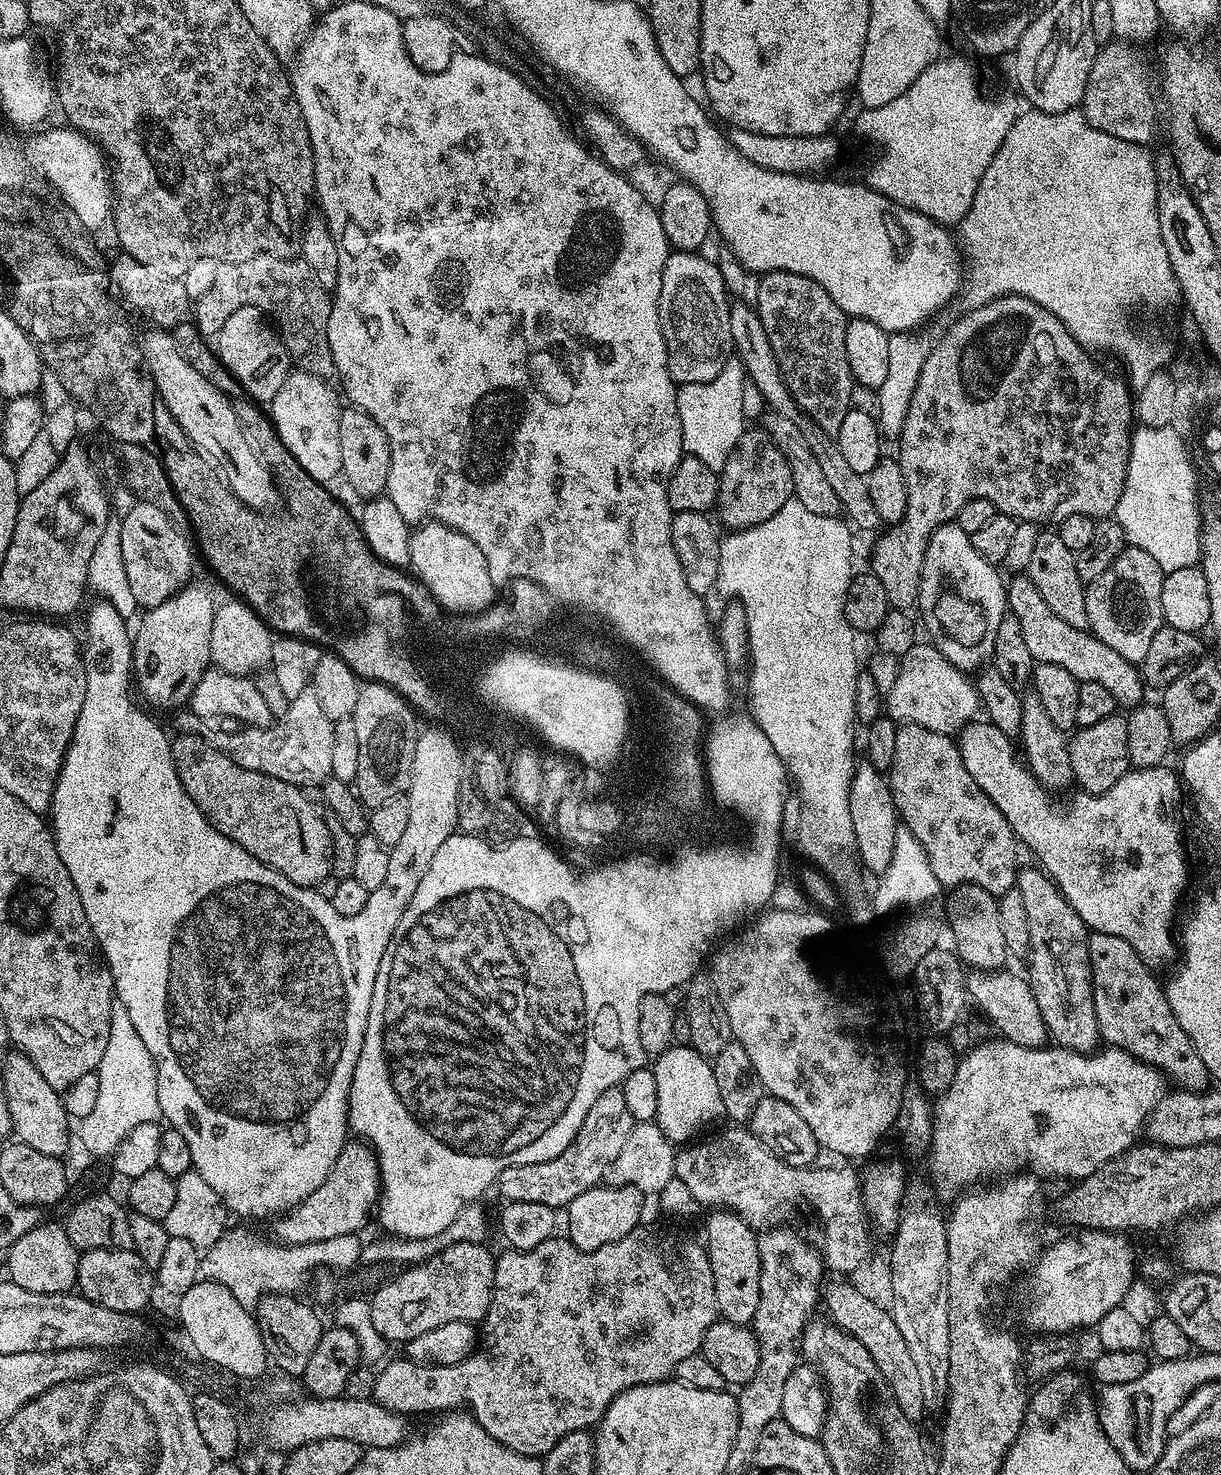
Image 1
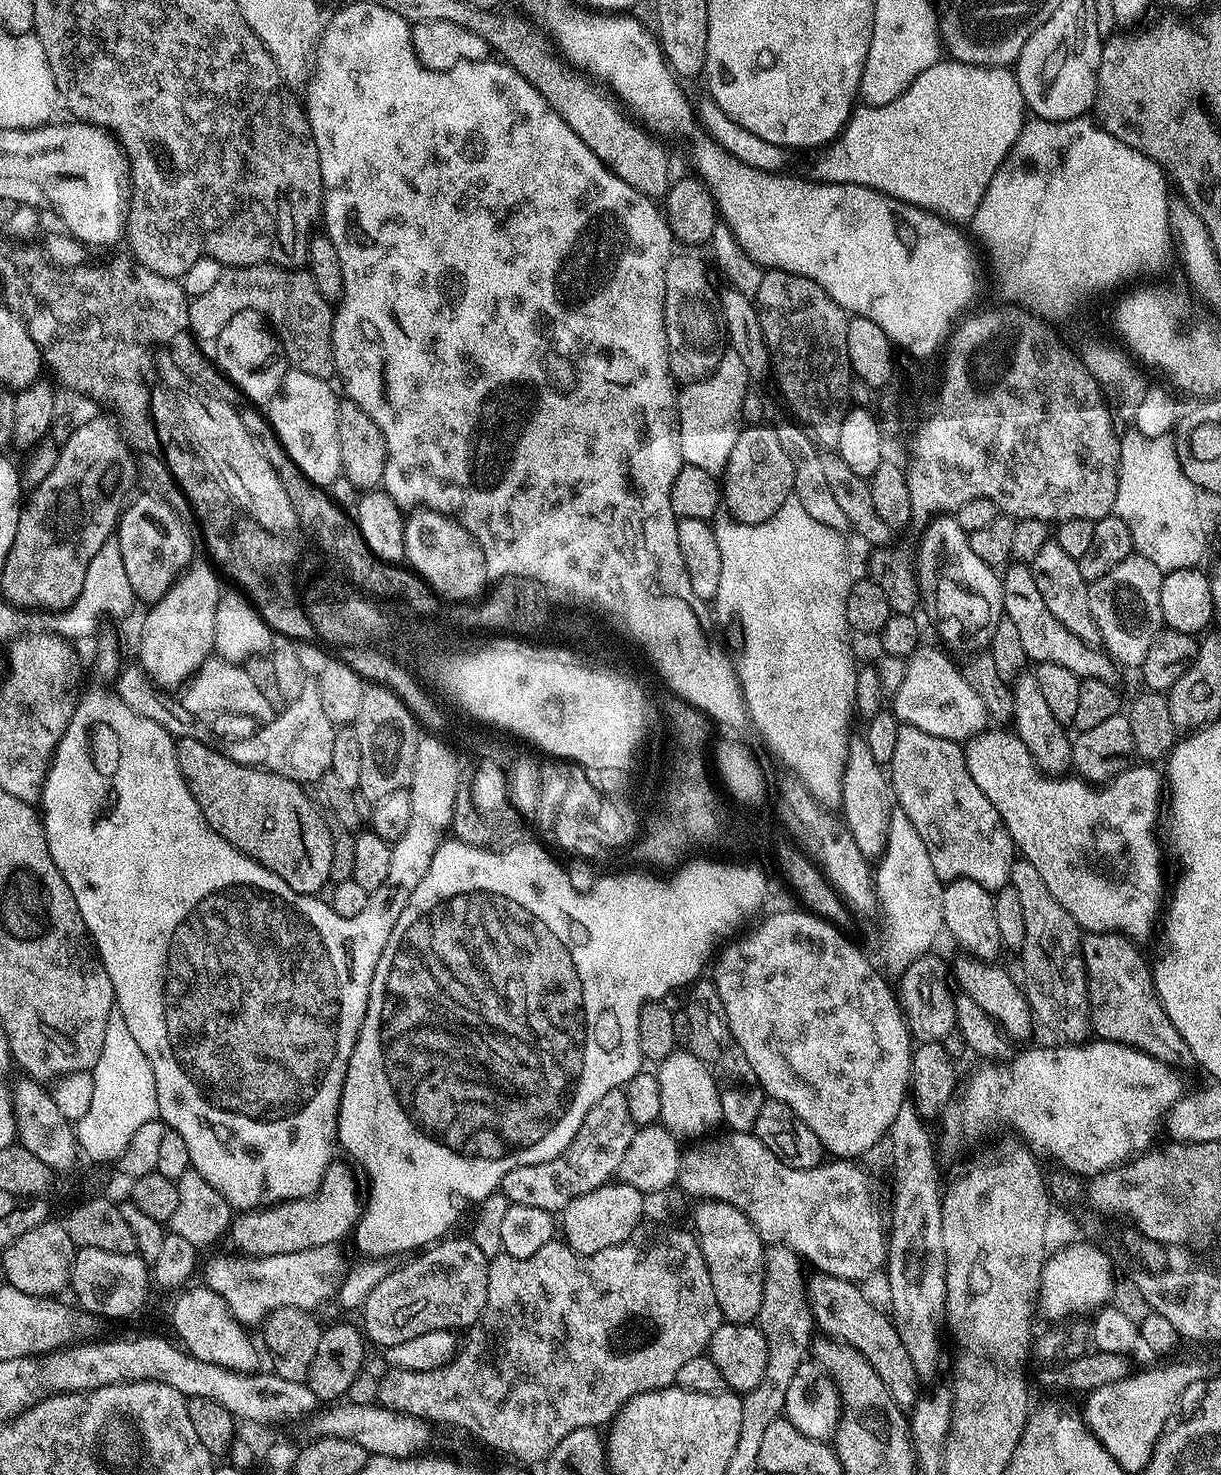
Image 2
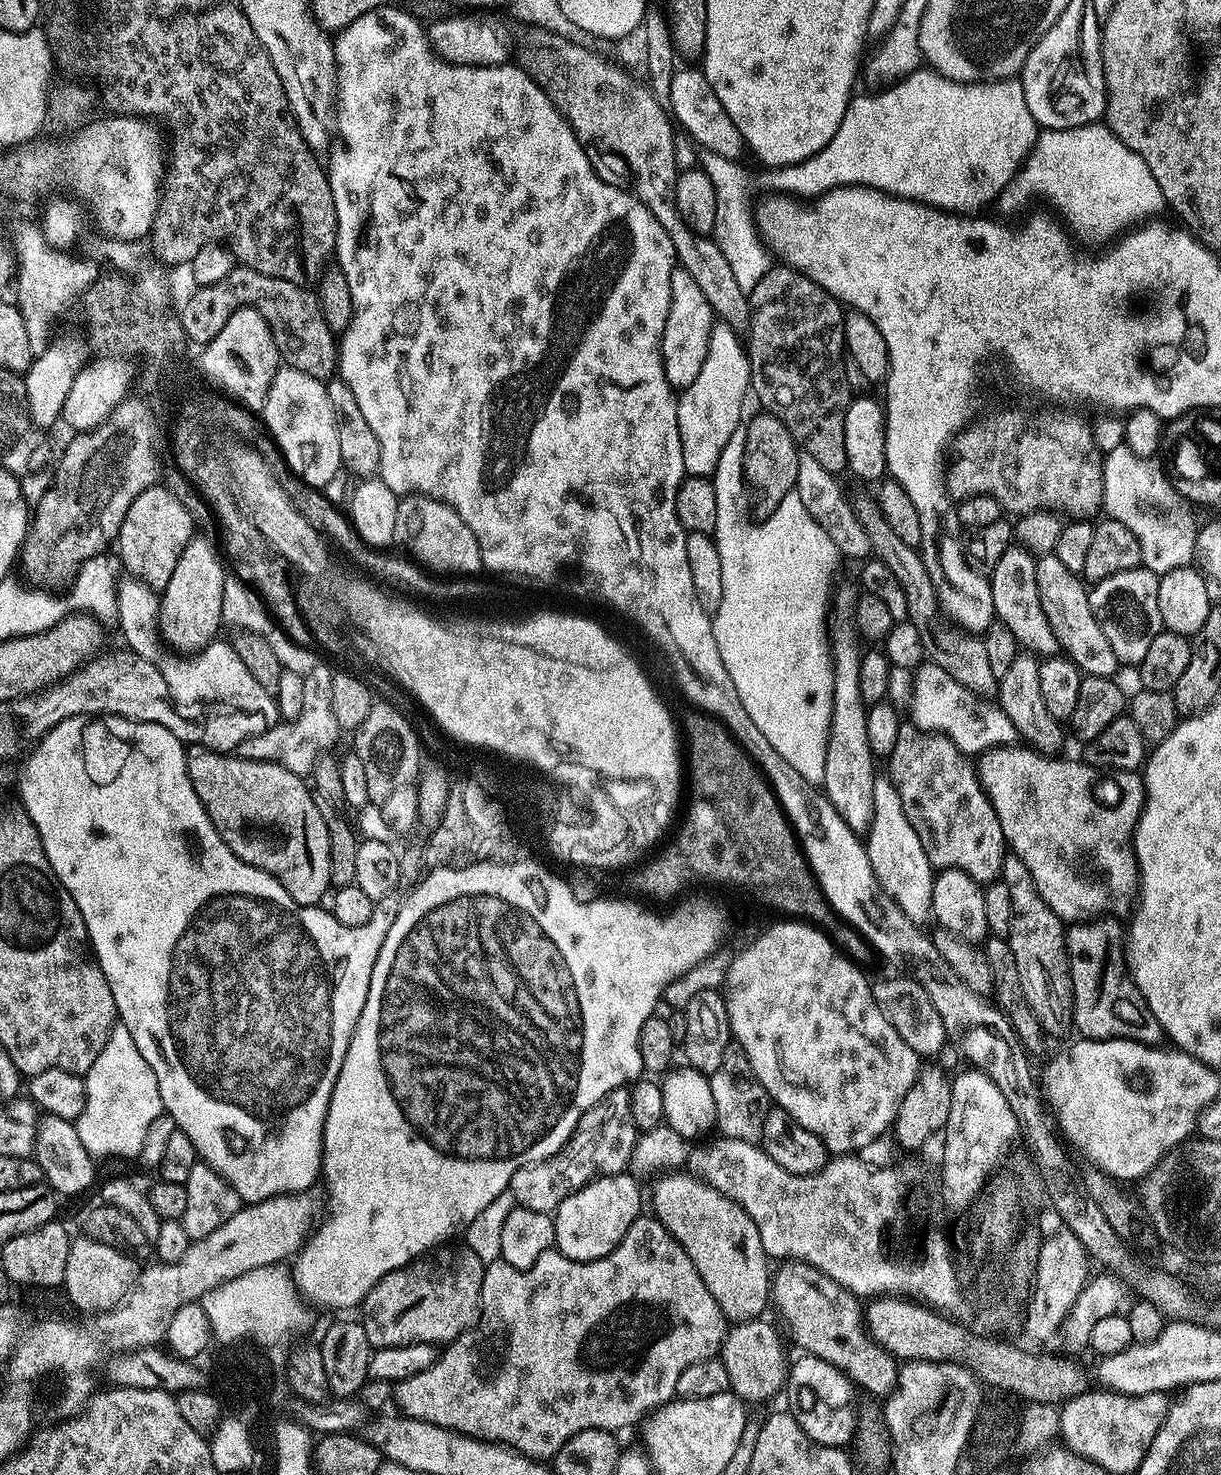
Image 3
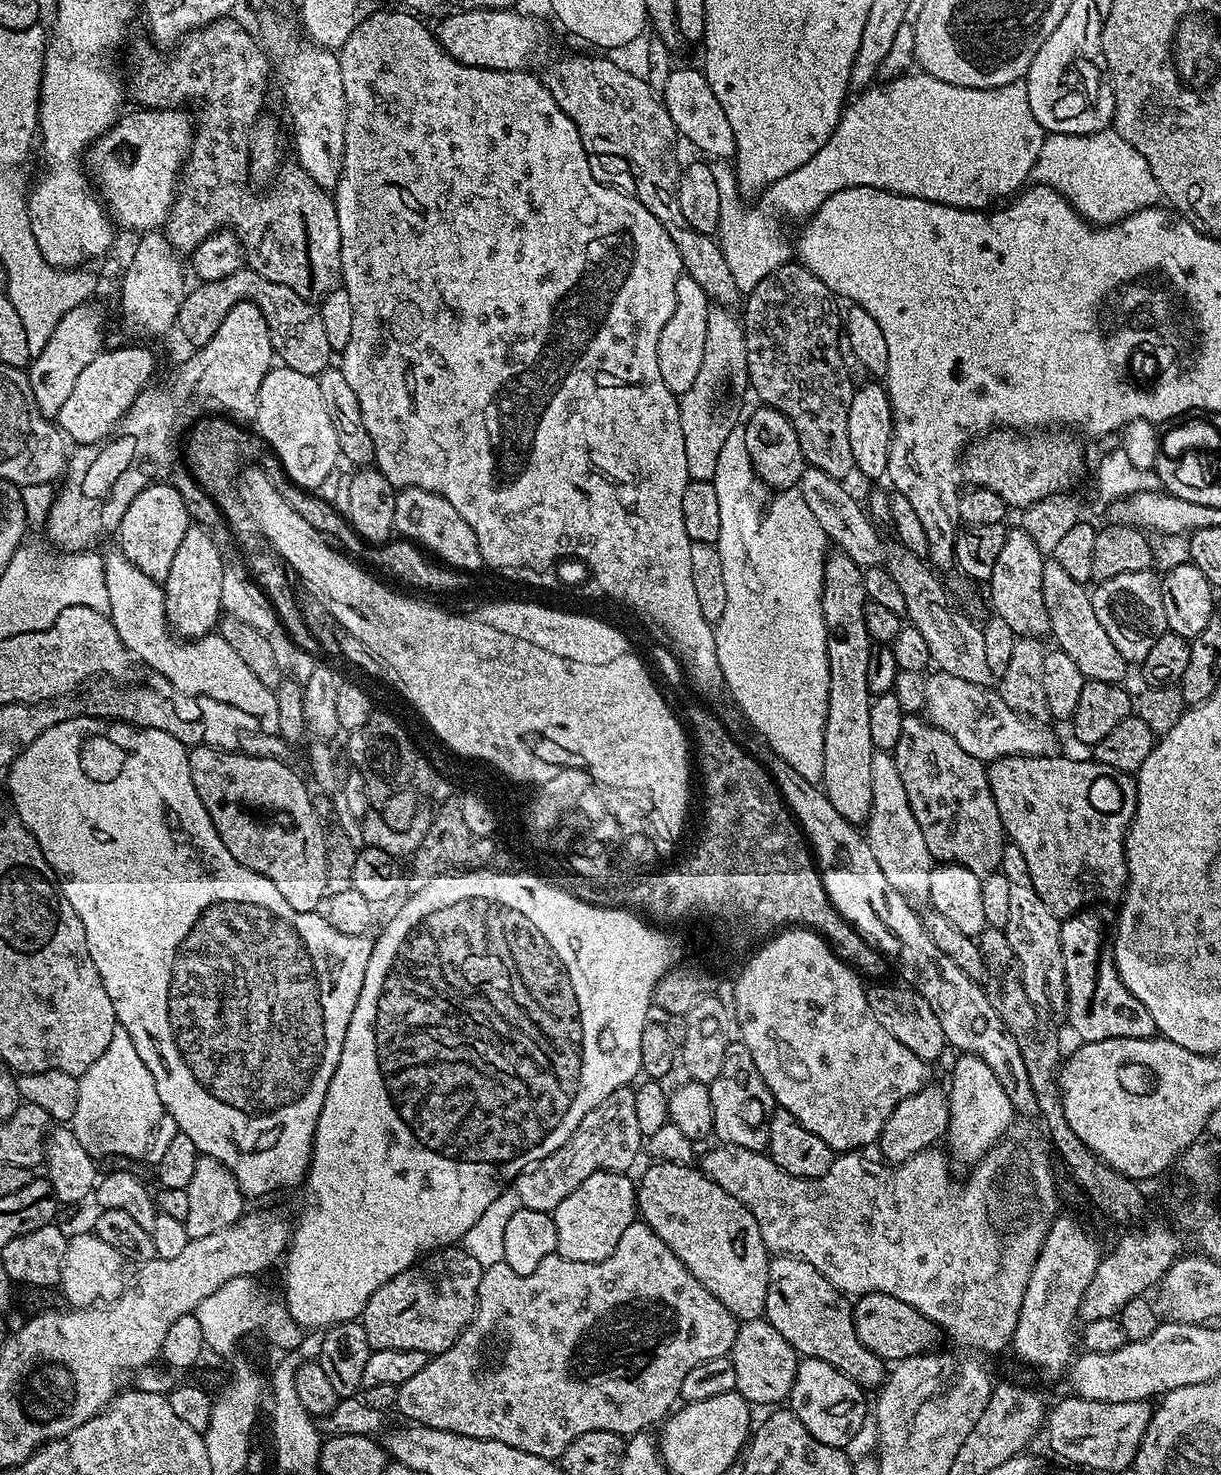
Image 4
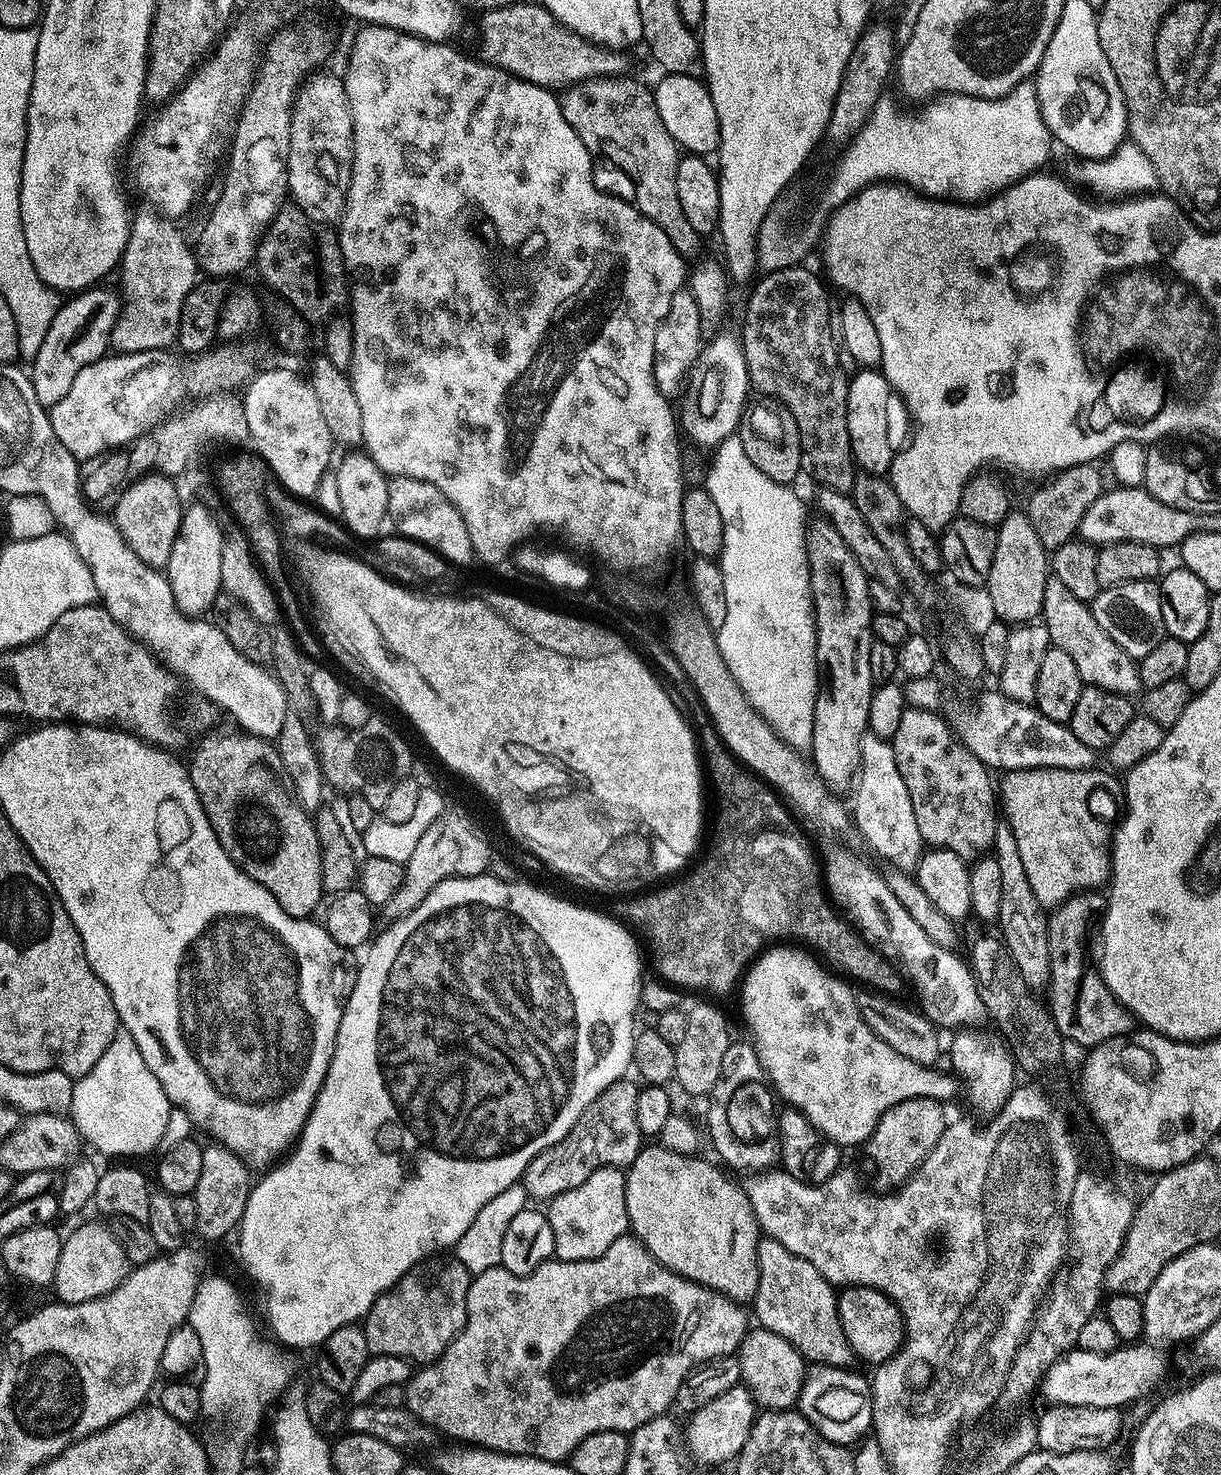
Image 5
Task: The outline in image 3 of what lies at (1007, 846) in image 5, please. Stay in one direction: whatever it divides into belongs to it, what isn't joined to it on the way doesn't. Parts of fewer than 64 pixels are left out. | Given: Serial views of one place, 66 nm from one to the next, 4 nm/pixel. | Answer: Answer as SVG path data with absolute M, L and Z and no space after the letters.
M1008 854L1004 858L1002 883L1010 886L1010 898L1014 901L1012 932L1006 938L1010 950L1014 950L1014 962L1018 966L1018 978L1022 982L1022 994L1036 1015L1041 1029L1052 1036L1064 1036L1074 1028L1072 1012L1072 978L1068 965L1066 924L1046 906L1026 862Z

